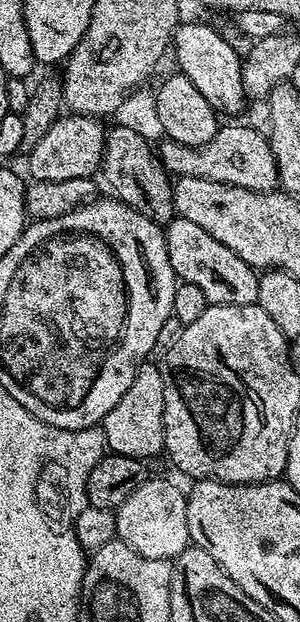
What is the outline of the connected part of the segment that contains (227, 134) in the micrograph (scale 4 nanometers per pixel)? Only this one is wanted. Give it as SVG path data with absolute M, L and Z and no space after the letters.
M237 122L225 123L218 127L215 138L211 138L211 142L198 148L183 146L168 138L162 139L161 148L159 144L159 159L166 172L174 177L211 178L211 182L223 182L256 192L274 191L278 187L277 167L275 154L271 154L266 133L256 132L245 124L233 124Z

